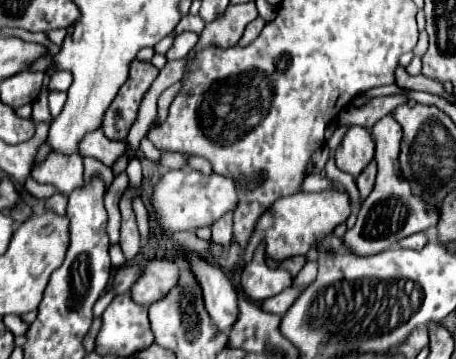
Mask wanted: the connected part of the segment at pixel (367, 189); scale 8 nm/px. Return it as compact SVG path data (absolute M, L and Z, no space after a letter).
M371 162L371 164L359 174L359 178L357 178L357 188L359 188L359 194L361 194L363 200L365 200L365 198L371 194L371 190L373 190L375 174L377 174L377 166L375 166L375 162Z

